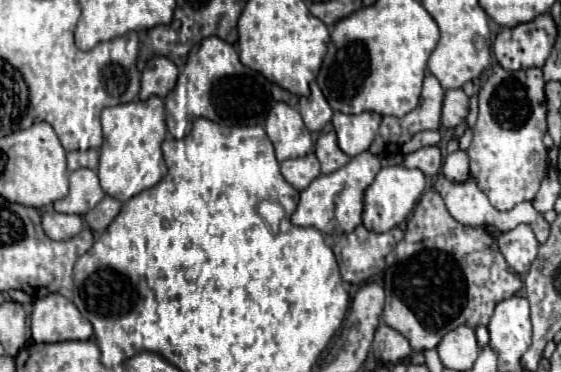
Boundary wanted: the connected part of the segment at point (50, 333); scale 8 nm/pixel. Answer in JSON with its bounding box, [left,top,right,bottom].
[32,294,92,342]

